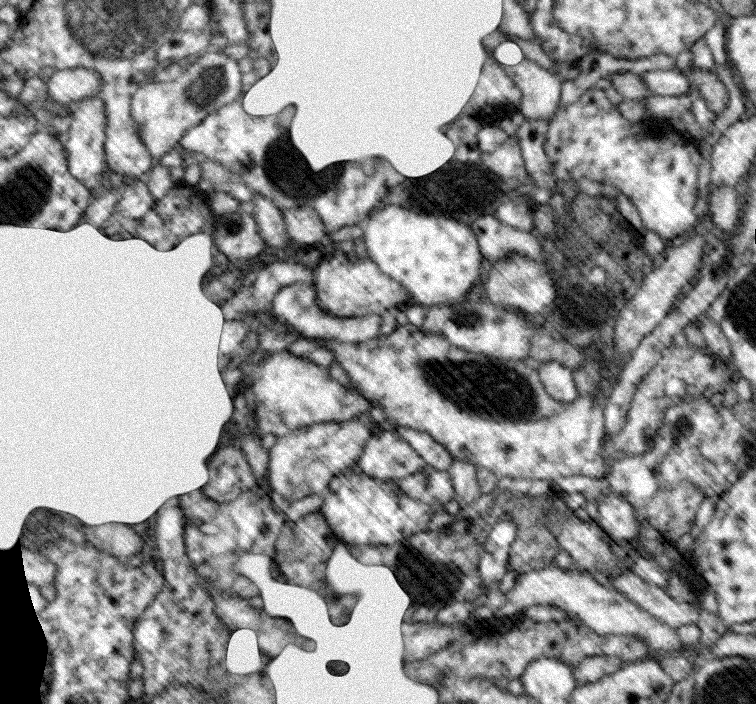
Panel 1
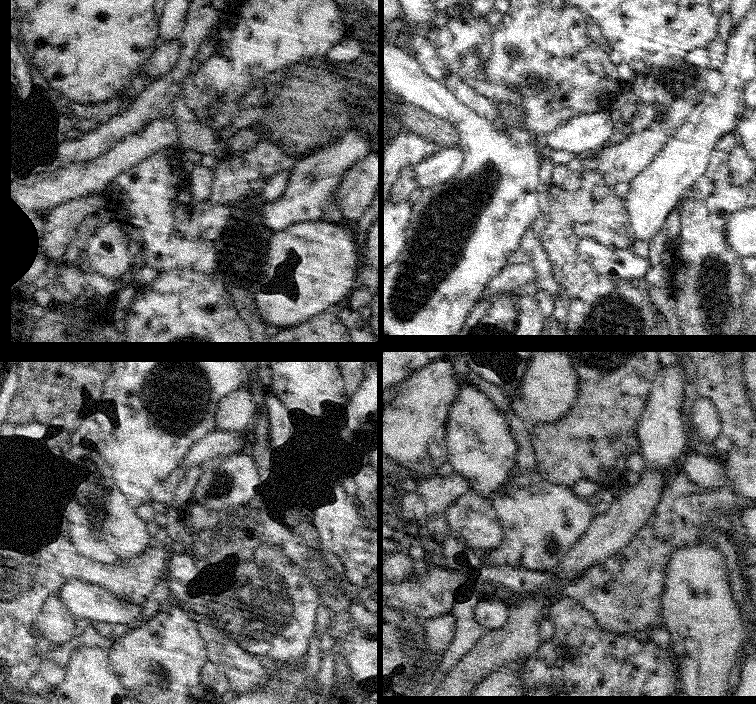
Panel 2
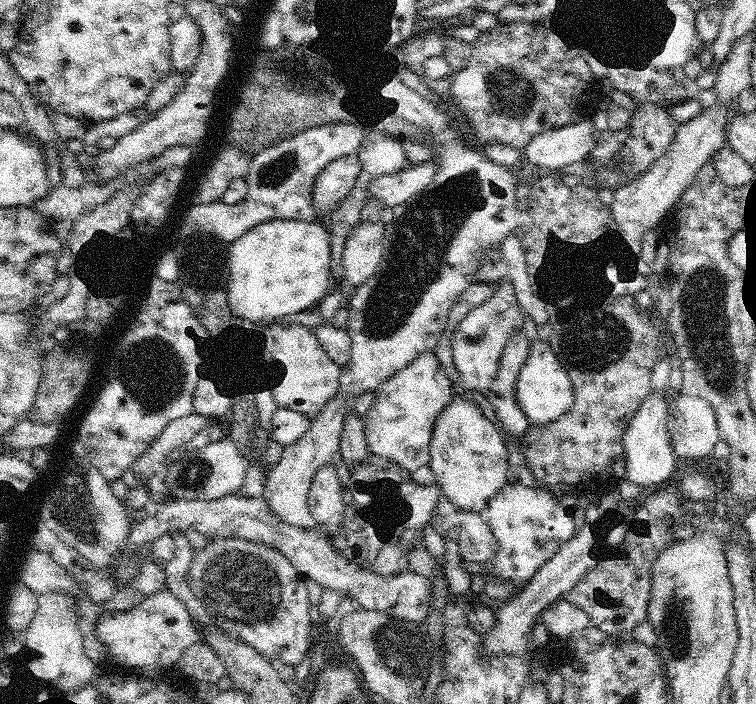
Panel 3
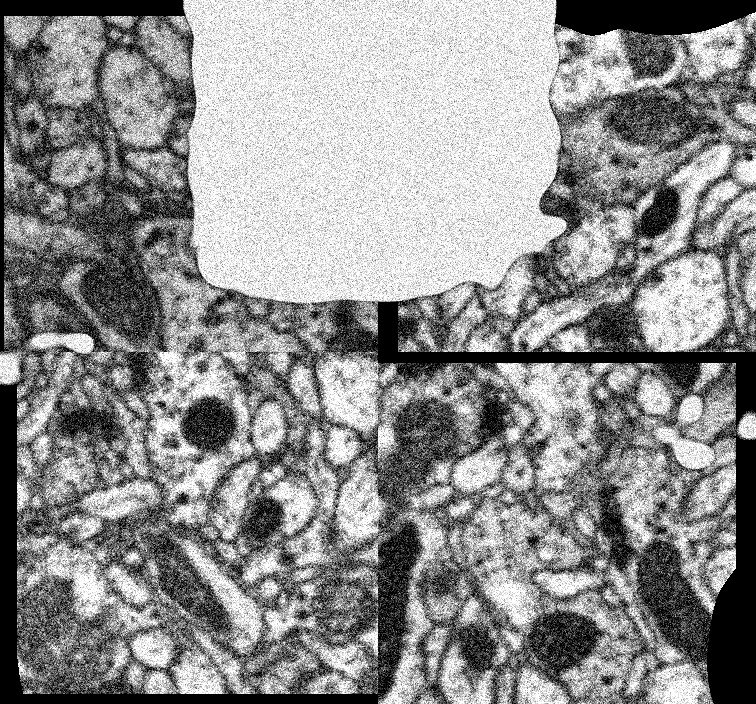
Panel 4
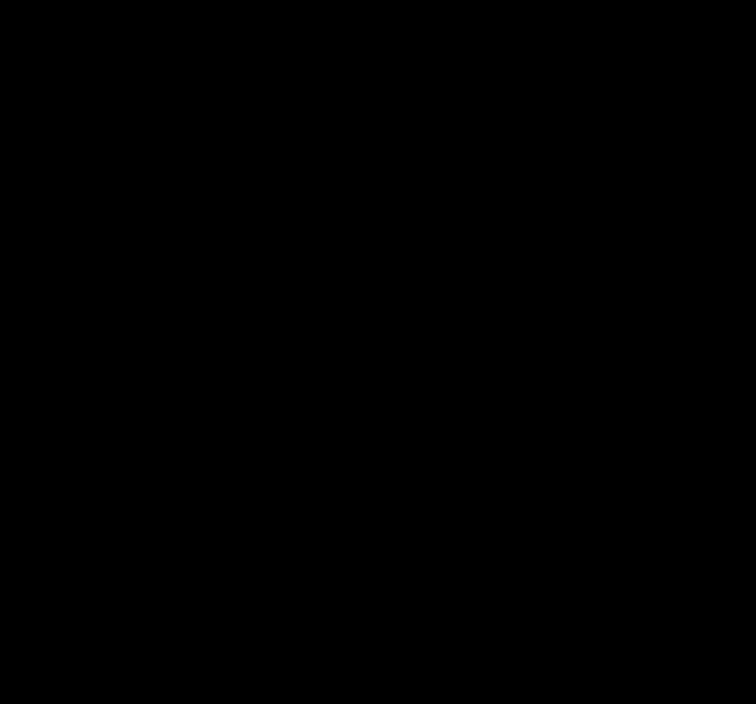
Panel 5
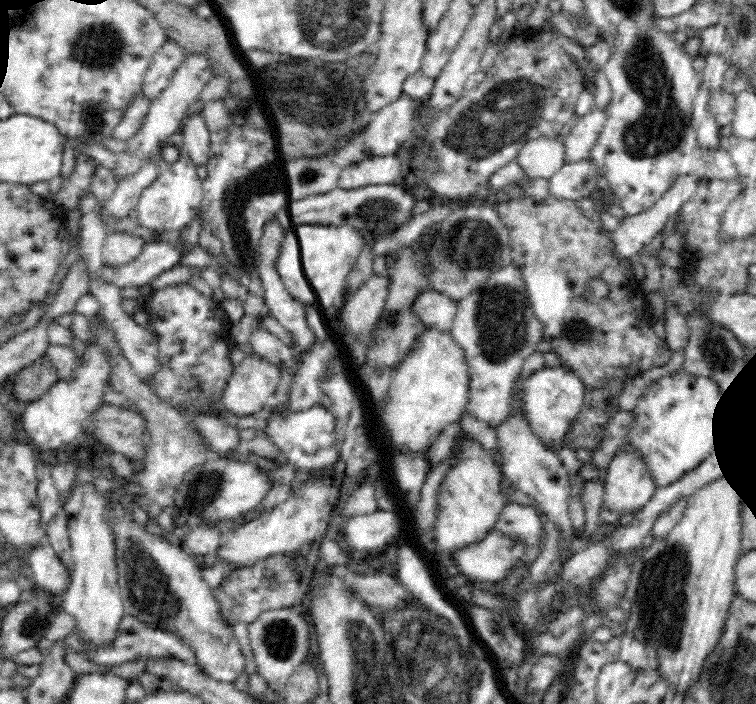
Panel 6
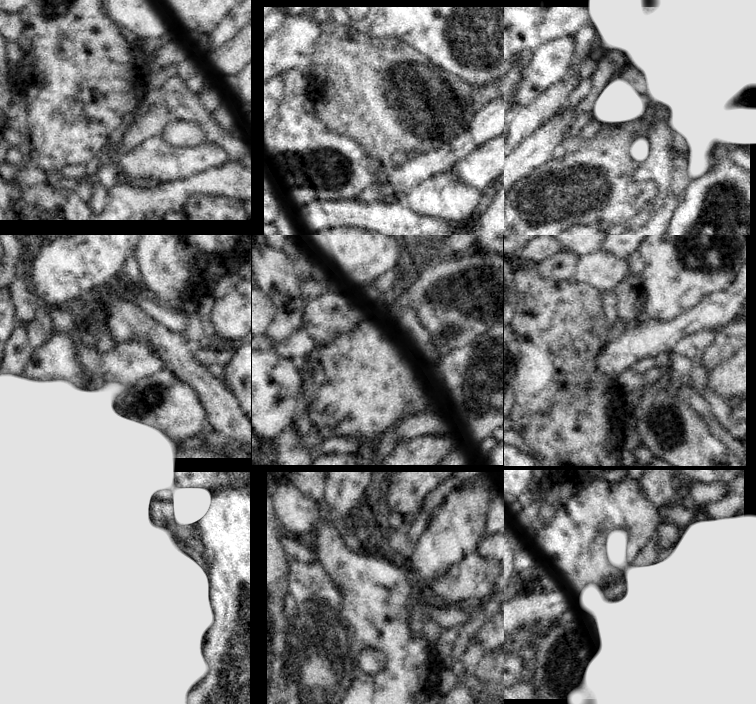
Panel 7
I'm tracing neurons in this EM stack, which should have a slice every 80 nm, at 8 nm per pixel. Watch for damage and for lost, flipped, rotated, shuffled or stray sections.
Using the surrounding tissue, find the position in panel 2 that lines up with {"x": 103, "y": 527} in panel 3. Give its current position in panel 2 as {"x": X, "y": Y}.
{"x": 129, "y": 546}

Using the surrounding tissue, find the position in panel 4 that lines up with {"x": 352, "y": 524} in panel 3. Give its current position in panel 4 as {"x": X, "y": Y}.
{"x": 38, "y": 188}

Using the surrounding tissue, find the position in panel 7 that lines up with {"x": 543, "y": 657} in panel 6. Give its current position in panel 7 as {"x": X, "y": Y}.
{"x": 457, "y": 695}

